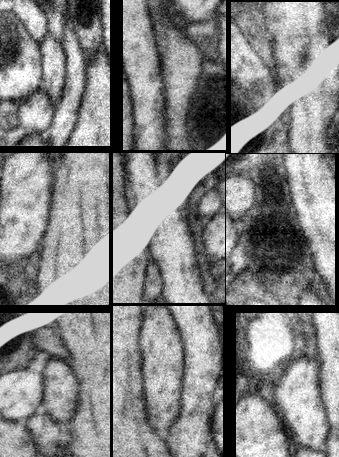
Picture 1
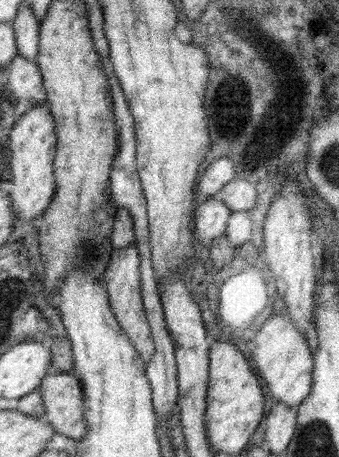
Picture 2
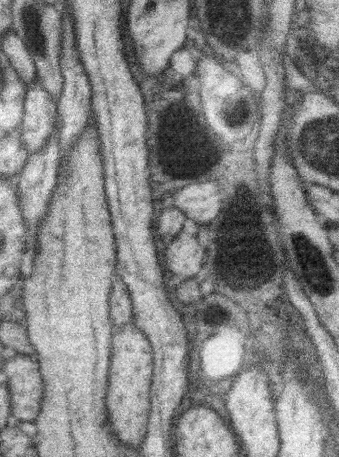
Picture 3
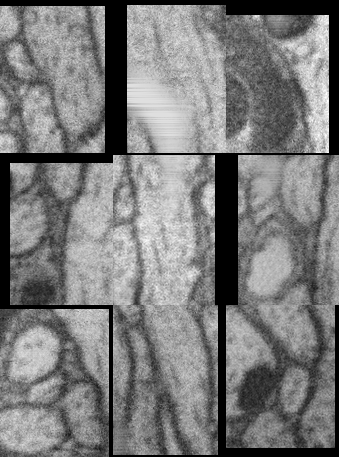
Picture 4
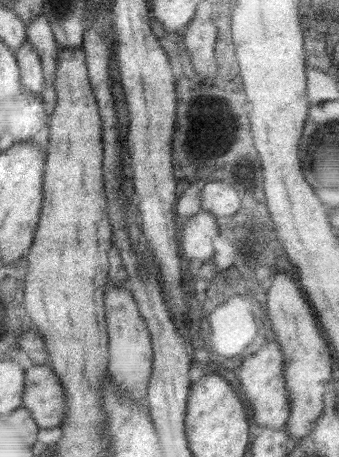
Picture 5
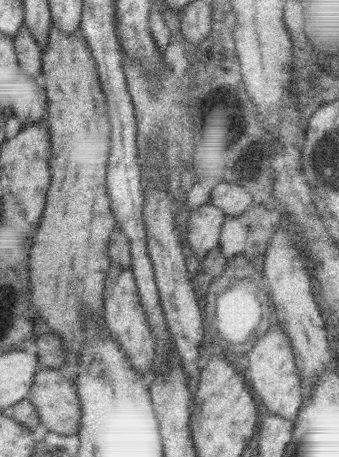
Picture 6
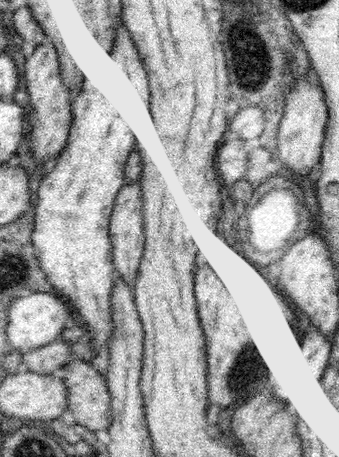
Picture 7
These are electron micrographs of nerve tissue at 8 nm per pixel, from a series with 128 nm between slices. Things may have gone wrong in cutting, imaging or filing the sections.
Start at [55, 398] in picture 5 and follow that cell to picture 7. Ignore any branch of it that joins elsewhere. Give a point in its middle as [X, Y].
[87, 399]

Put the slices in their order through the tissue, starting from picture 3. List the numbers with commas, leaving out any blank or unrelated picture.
3, 1, 5, 6, 2, 4, 7

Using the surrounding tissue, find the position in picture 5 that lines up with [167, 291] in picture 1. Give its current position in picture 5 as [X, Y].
[134, 298]

